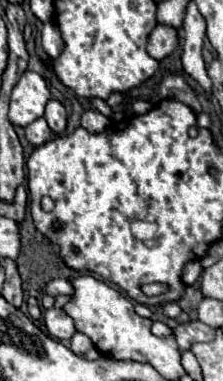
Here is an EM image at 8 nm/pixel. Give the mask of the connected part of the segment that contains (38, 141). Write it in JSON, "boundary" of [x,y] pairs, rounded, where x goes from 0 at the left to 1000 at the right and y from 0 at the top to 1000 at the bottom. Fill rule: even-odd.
{"boundary":[[[197,307],[143,318],[143,323],[117,333],[117,365],[126,365],[143,381],[161,381],[161,386],[188,381],[188,375],[206,375],[224,360],[233,360],[233,344],[224,344],[224,333],[215,333],[215,323],[206,323]]]}

